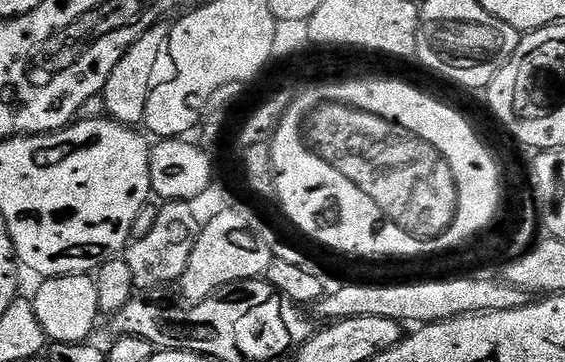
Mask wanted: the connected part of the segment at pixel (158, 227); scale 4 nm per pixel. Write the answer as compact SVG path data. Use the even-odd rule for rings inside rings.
M164 202L159 207L157 221L153 221L153 229L149 229L145 237L131 239L125 248L125 258L129 270L133 273L135 288L159 287L162 283L174 284L179 280L189 265L189 257L193 253L200 230L201 221L194 216L190 202ZM162 213L179 213L179 215L162 215Z

